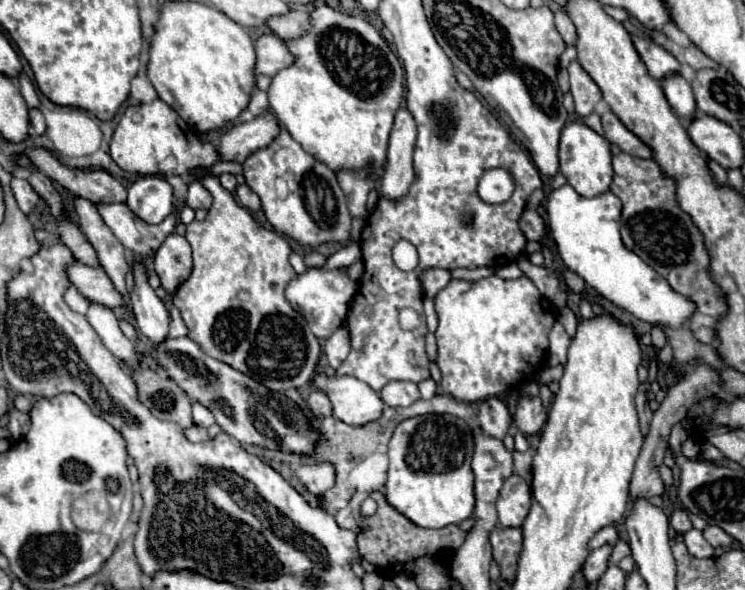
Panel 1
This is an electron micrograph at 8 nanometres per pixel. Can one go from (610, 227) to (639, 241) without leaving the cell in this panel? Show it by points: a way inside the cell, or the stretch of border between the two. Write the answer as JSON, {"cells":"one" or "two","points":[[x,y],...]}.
{"cells":"two","points":[[609,191],[612,191],[620,198],[623,204],[621,239],[624,246],[628,250],[632,250],[650,268],[654,268],[671,286]]}

